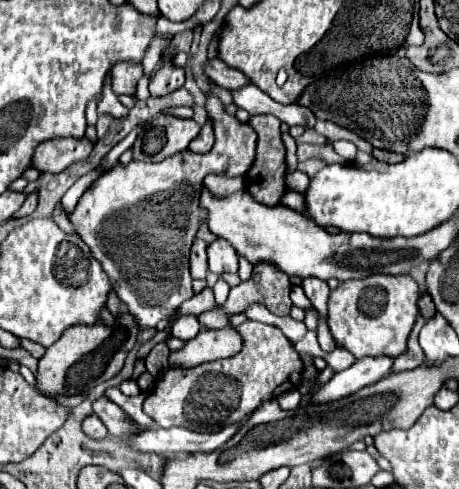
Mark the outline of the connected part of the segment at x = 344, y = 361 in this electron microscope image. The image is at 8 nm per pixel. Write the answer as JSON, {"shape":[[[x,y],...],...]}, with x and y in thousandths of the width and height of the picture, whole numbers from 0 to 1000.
{"shape":[[[732,710],[719,726],[710,726],[706,718],[697,718],[697,722],[693,722],[693,730],[710,734],[710,742],[715,742],[728,759],[745,759],[745,755],[763,751],[763,746],[776,738],[776,734],[771,734],[754,714],[745,714],[745,710]]]}

